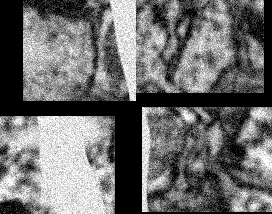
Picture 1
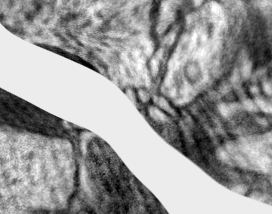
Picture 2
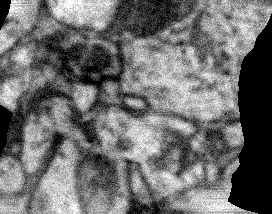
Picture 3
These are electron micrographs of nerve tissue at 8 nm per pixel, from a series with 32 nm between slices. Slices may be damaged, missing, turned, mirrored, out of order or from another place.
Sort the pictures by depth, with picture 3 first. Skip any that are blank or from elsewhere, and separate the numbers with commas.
3, 2, 1

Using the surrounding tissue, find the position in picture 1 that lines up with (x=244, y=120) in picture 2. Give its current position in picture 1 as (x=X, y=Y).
(x=271, y=123)

